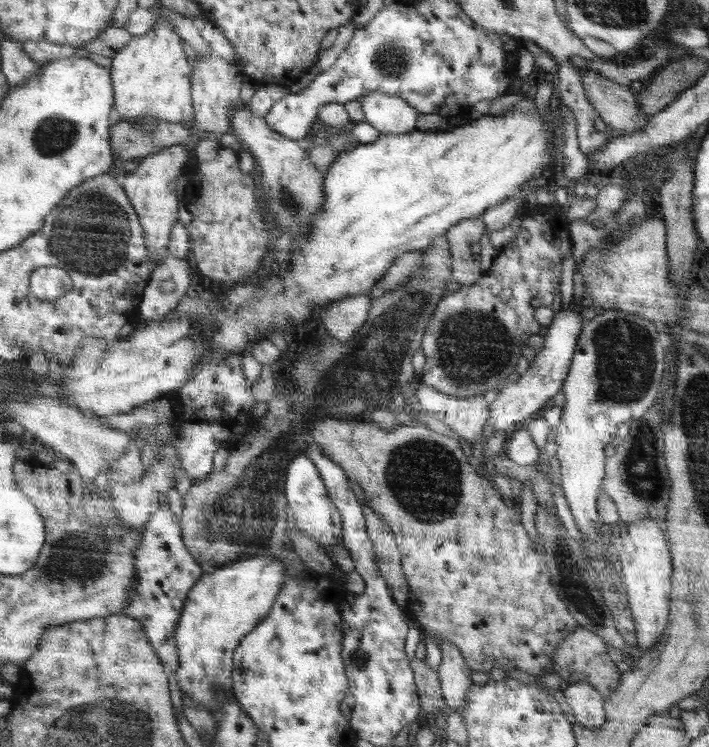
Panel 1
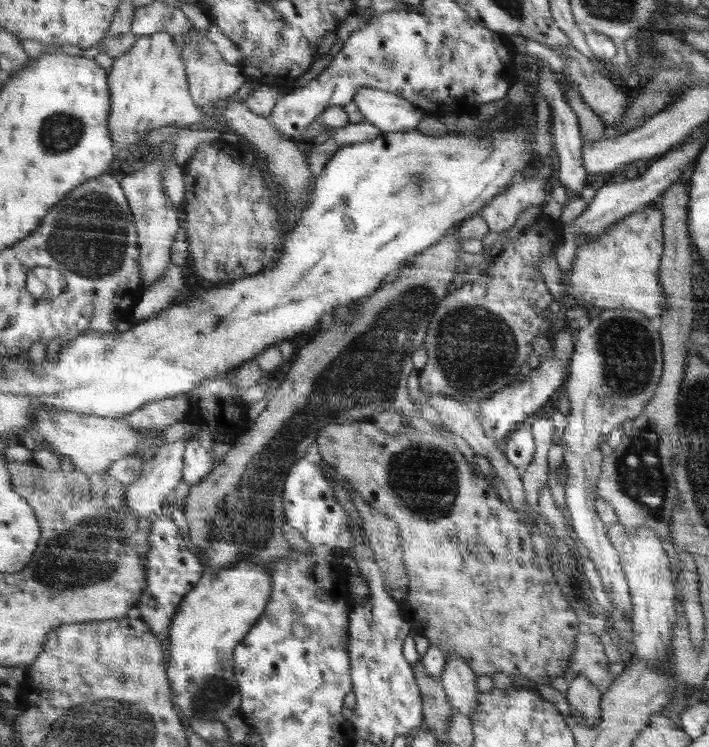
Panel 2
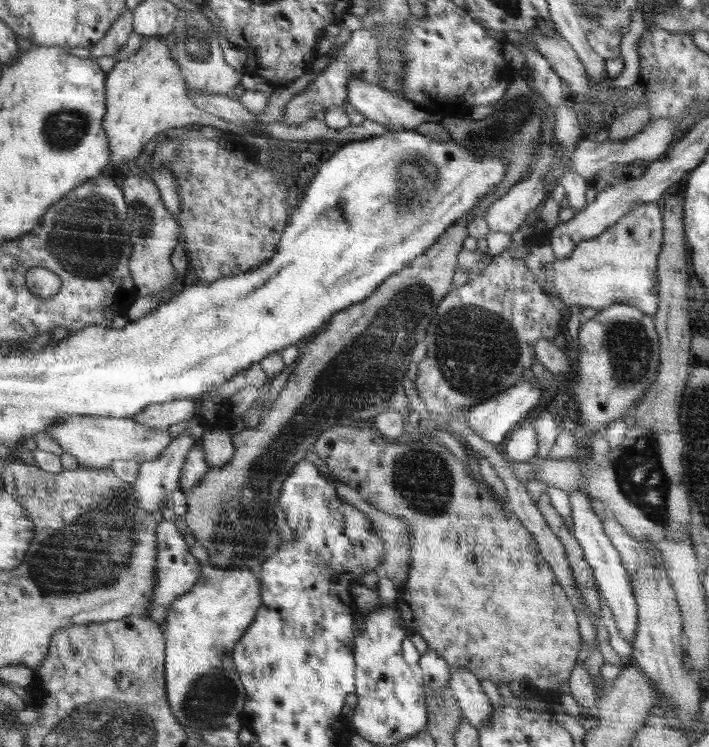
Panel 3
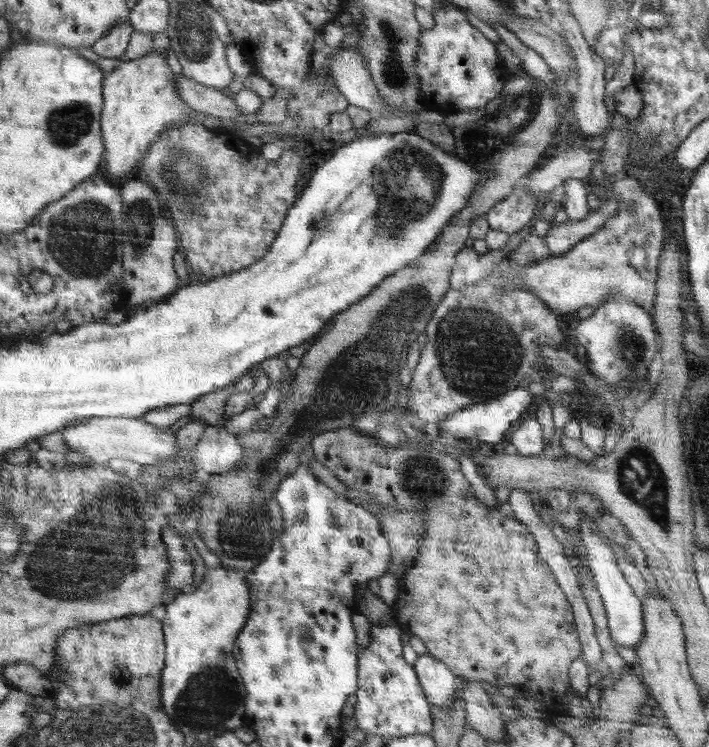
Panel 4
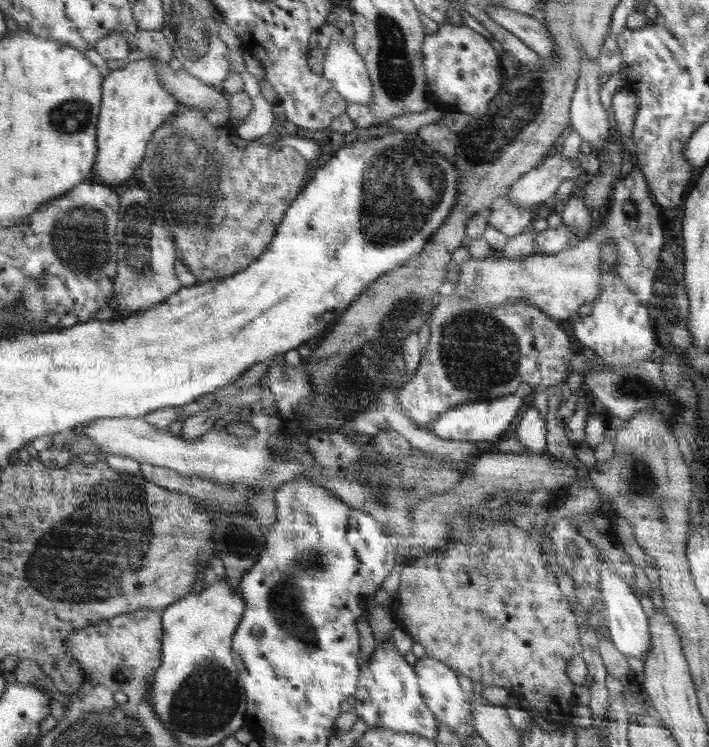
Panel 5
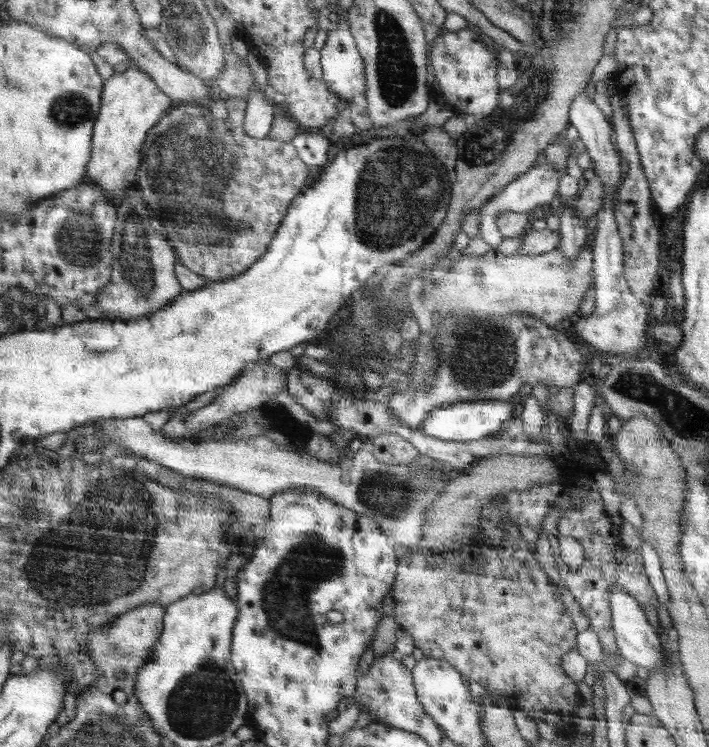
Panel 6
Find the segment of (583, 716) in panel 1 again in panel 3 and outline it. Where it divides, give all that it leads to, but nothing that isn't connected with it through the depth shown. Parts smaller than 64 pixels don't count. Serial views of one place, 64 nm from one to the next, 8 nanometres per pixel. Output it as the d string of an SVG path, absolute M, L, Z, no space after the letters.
M575 664L575 668L571 670L571 676L567 682L569 682L569 696L585 710L585 718L599 716L599 704L595 702L597 698L595 684L579 664Z

